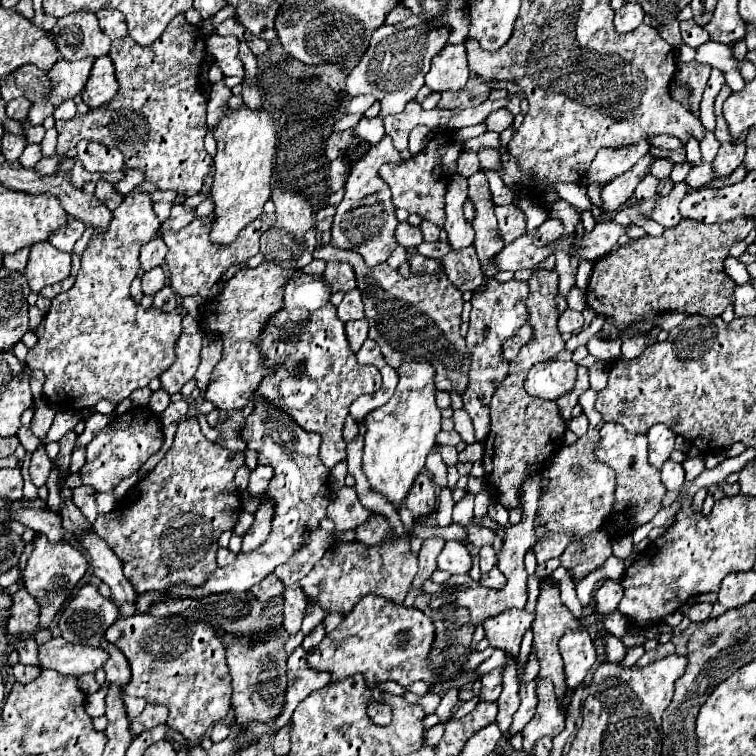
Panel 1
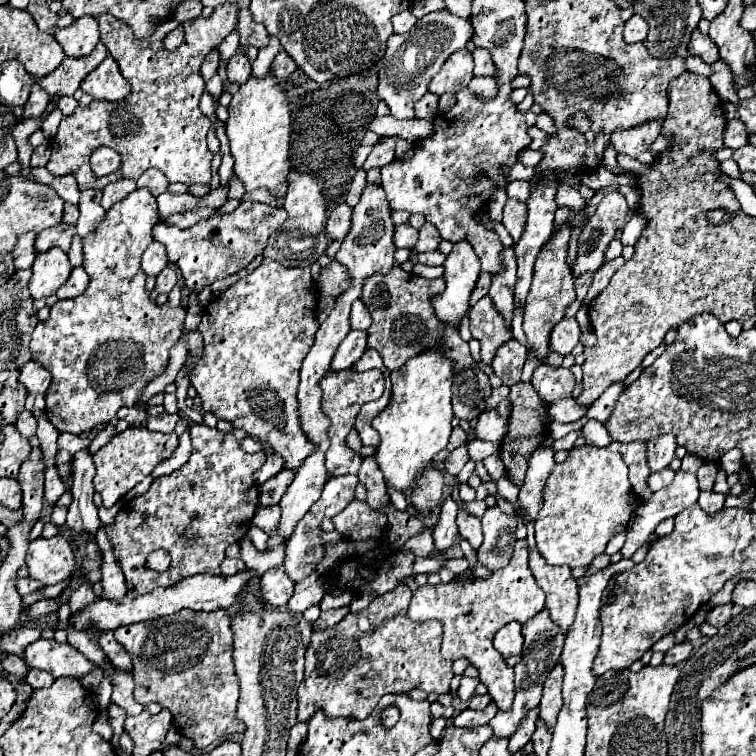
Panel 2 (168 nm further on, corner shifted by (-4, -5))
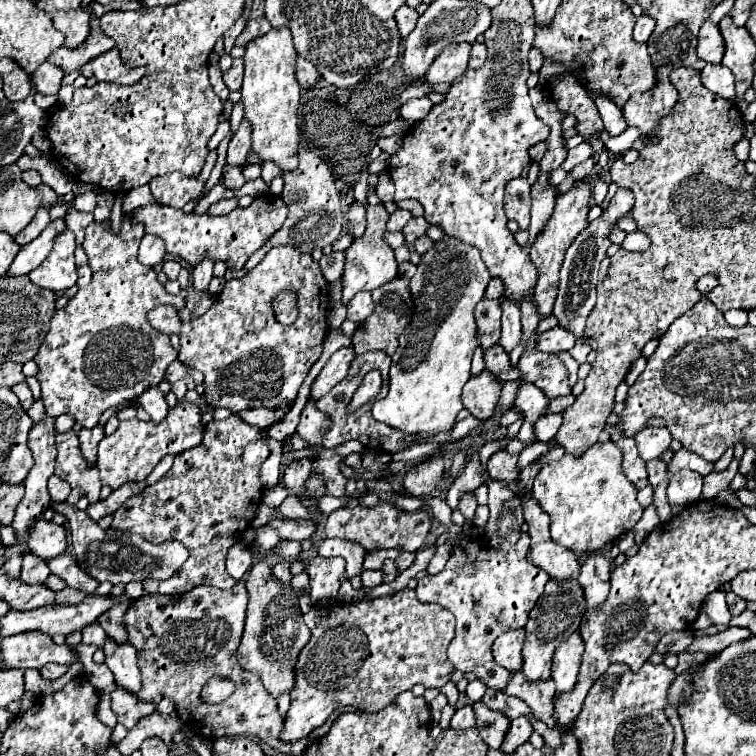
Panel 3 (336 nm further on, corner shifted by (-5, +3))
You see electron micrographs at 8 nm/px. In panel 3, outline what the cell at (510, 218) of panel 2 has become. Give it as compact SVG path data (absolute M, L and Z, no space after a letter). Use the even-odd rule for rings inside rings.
M515 178L505 188L505 214L509 220L515 220L521 230L527 230L529 224L529 182L527 178Z

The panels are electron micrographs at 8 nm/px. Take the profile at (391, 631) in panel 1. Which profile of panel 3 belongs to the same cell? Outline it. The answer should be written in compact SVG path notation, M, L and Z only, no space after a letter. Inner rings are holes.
M403 588L391 596L381 596L381 598L373 598L373 600L361 600L361 602L353 602L353 604L337 604L337 602L329 602L329 604L323 604L323 606L313 606L307 614L305 614L305 624L309 626L311 630L311 640L307 642L307 646L301 650L299 658L297 658L297 664L295 664L295 688L291 692L291 708L287 712L287 718L285 718L285 730L281 732L281 740L287 740L287 742L295 742L299 738L305 738L313 728L321 726L327 722L327 718L331 716L331 712L335 712L337 708L343 708L343 706L357 706L359 710L363 712L379 712L383 706L391 704L391 700L405 692L405 690L411 690L415 684L423 684L425 688L441 688L443 684L447 684L451 680L451 674L455 670L455 666L447 660L447 646L449 642L453 640L453 632L455 632L455 616L443 608L443 606L437 606L437 604L423 604L419 602L419 598L415 596L415 590L411 588Z

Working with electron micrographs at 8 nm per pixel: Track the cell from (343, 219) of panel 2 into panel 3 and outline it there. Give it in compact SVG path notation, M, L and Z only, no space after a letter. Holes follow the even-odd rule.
M353 202L351 206L349 206L349 212L347 212L347 218L349 218L349 222L347 222L347 232L351 234L351 236L359 236L359 234L363 234L363 230L365 230L365 206L361 204L361 202Z

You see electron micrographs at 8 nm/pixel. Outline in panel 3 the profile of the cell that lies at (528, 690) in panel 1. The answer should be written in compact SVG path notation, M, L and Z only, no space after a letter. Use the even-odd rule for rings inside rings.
M519 716L519 718L511 720L511 728L505 736L505 742L503 742L501 750L503 752L513 752L517 746L527 742L531 734L533 734L533 728L531 728L531 720L527 720L527 716Z

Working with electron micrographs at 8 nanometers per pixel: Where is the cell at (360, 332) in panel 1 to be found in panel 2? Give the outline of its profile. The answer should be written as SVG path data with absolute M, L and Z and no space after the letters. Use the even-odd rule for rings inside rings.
M352 330L352 332L344 338L344 342L338 346L330 368L334 368L334 372L348 370L348 368L352 368L352 364L354 364L364 352L366 352L366 332L362 332L362 330Z

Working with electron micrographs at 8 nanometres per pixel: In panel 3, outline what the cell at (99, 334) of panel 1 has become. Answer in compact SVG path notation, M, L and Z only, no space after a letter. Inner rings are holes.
M129 214L123 216L119 234L111 230L109 220L91 222L87 226L83 250L89 258L89 264L93 266L93 278L85 288L77 290L77 294L69 298L65 308L53 314L49 334L43 340L37 356L33 358L39 366L37 380L41 384L41 396L47 416L57 418L61 414L71 414L75 418L75 424L79 424L81 428L95 428L99 416L105 410L129 402L135 396L143 394L147 388L157 386L163 380L165 368L177 358L169 336L163 332L155 332L155 328L147 324L147 312L159 304L171 304L177 310L183 310L185 298L181 294L167 294L163 284L159 284L157 274L151 268L139 264L137 248L143 234L143 224L131 224Z

